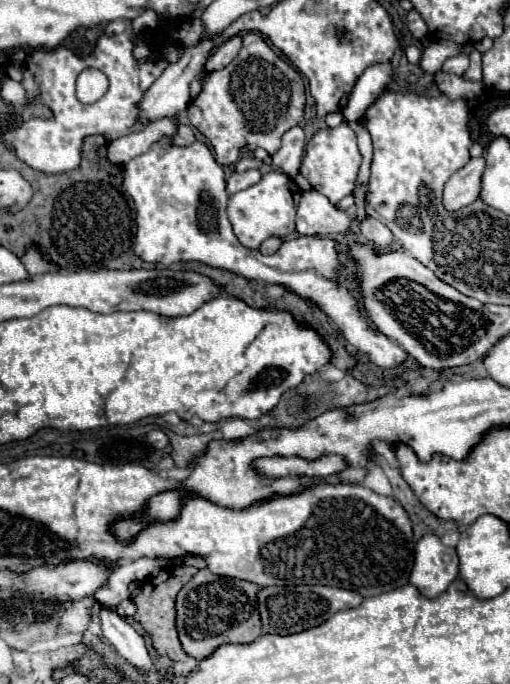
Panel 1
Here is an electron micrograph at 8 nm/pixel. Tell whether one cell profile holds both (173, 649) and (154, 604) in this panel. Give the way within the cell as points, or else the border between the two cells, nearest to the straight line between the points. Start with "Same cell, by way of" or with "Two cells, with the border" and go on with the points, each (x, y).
Same cell, by way of (165, 630), (160, 623)

